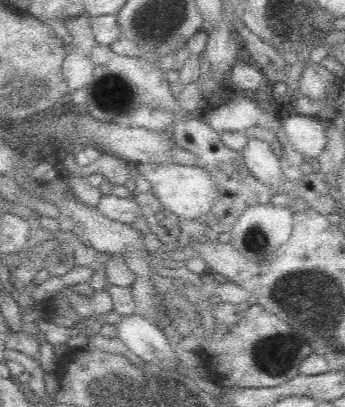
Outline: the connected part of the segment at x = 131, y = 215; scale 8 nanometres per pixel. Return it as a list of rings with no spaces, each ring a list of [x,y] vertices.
[[[106,194],[100,198],[97,204],[95,207],[98,212],[113,221],[132,225],[136,221],[144,220],[142,209],[132,196],[117,197],[113,194]]]

